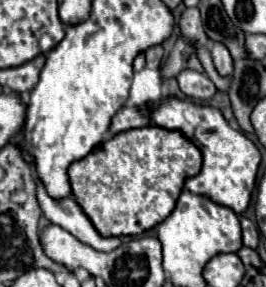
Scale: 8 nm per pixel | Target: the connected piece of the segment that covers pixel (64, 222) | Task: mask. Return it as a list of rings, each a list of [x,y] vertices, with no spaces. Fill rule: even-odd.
[[[35,177],[35,183],[37,183],[39,207],[51,223],[67,229],[79,241],[91,245],[97,251],[113,251],[121,245],[119,237],[101,237],[73,197],[61,199],[61,203],[57,203],[57,199],[49,199],[49,195],[45,195],[45,187],[41,187],[41,181],[37,177]]]

